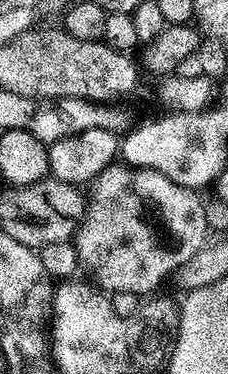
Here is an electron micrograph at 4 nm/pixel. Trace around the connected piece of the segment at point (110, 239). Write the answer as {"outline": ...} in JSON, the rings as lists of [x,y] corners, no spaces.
{"outline":[[[121,163],[111,165],[105,171],[101,171],[101,175],[95,178],[93,182],[95,188],[95,195],[90,198],[87,218],[79,228],[79,232],[73,239],[73,244],[79,253],[79,262],[84,270],[88,269],[91,272],[90,280],[94,282],[98,288],[106,291],[108,294],[112,293],[138,293],[146,295],[146,293],[154,294],[159,284],[162,283],[166,277],[174,278],[176,274],[183,269],[184,265],[189,263],[197,251],[201,251],[201,247],[209,240],[209,230],[205,223],[205,201],[196,190],[186,189],[177,183],[173,183],[173,179],[169,179],[165,175],[161,175],[152,169],[132,169],[126,167]]]}

